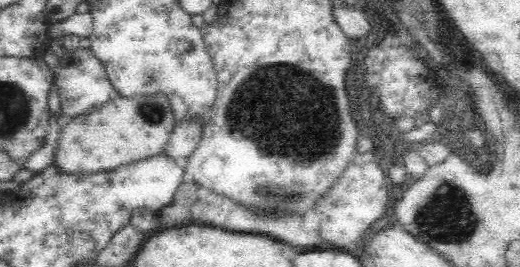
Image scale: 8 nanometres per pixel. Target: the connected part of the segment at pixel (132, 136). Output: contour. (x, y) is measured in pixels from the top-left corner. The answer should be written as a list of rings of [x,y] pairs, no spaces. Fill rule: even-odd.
[[[156,92],[148,96],[118,96],[63,121],[53,164],[68,174],[89,175],[112,170],[140,157],[164,153],[175,126],[169,94]]]

